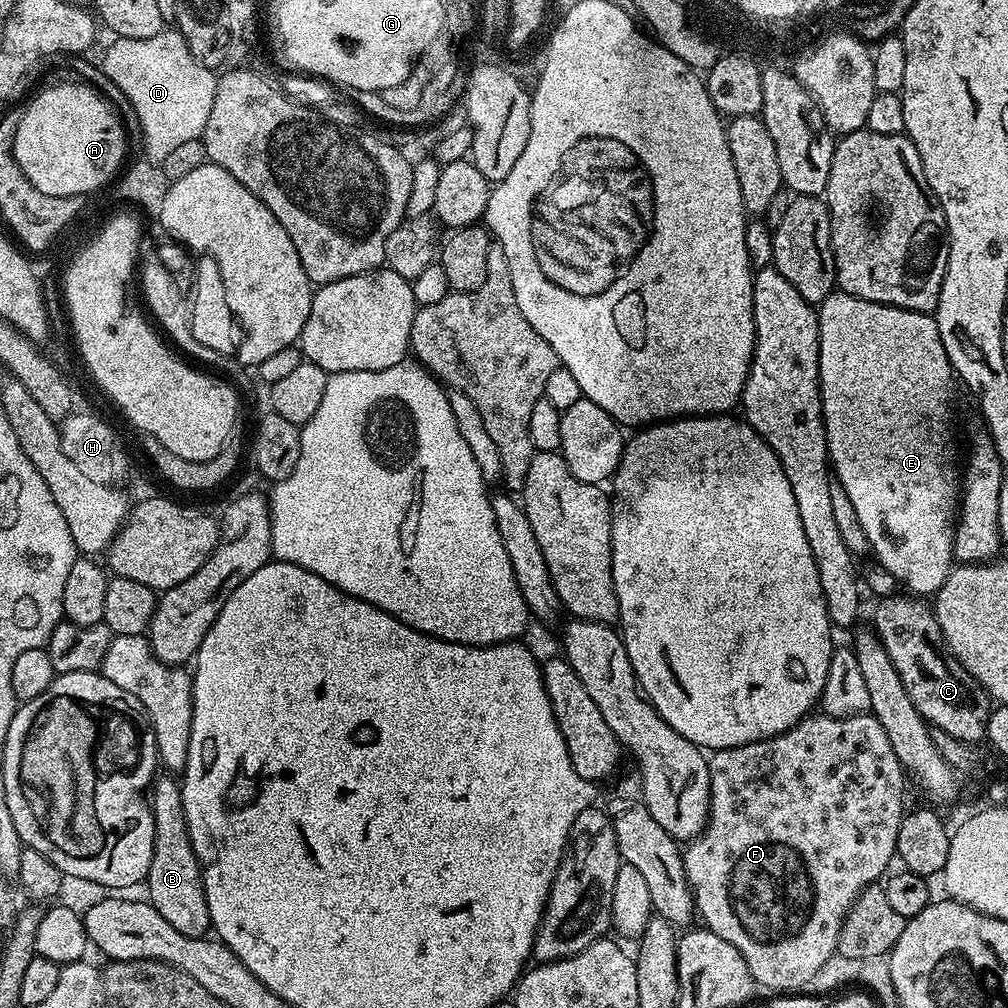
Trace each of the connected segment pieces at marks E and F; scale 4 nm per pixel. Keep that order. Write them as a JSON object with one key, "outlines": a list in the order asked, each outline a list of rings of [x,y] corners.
{"outlines":[[[[835,290],[829,293],[828,297],[818,305],[818,315],[820,317],[820,401],[822,402],[822,414],[824,415],[824,429],[826,430],[826,442],[828,443],[828,458],[830,461],[831,471],[834,473],[834,479],[842,482],[842,490],[846,490],[846,495],[850,497],[850,503],[854,506],[854,510],[858,513],[858,522],[862,522],[862,530],[866,530],[866,538],[870,538],[872,543],[872,552],[878,561],[878,564],[885,568],[893,575],[901,585],[904,584],[909,593],[924,594],[920,592],[928,592],[934,594],[938,589],[944,585],[949,572],[954,567],[954,553],[952,547],[954,546],[954,538],[956,537],[956,521],[958,519],[958,501],[962,496],[962,476],[958,471],[958,464],[956,468],[956,412],[952,409],[952,399],[956,396],[956,384],[954,373],[952,370],[952,363],[946,354],[946,346],[942,346],[942,338],[940,331],[936,325],[935,315],[926,312],[915,312],[909,308],[896,308],[893,304],[879,304],[878,302],[870,302],[863,300],[857,296],[851,296],[845,292]]],[[[809,714],[790,730],[772,736],[768,740],[713,751],[708,769],[710,770],[708,825],[704,827],[701,836],[697,836],[683,849],[684,869],[688,885],[692,888],[692,899],[696,901],[696,912],[699,919],[700,916],[704,919],[702,924],[705,929],[718,934],[718,938],[730,942],[730,946],[734,946],[734,950],[742,954],[753,981],[759,987],[761,984],[764,988],[800,990],[804,984],[810,982],[810,978],[825,965],[826,961],[837,955],[840,931],[853,902],[868,885],[877,883],[881,879],[879,876],[883,877],[889,871],[888,863],[896,856],[898,842],[896,831],[906,811],[904,805],[906,772],[901,768],[894,754],[894,746],[890,746],[890,738],[886,738],[886,730],[882,730],[876,717],[871,714],[862,716]]]]}

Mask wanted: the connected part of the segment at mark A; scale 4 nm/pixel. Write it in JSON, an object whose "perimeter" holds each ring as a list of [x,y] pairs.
{"perimeter":[[[79,82],[56,84],[53,88],[44,88],[28,104],[25,112],[19,113],[20,121],[14,138],[16,161],[21,170],[42,190],[42,194],[51,196],[80,196],[84,193],[95,193],[103,189],[121,171],[120,163],[124,160],[126,141],[124,131],[118,118],[94,94],[94,90]]]}

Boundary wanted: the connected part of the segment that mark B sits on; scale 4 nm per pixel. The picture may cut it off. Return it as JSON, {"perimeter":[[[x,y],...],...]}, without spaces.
{"perimeter":[[[160,774],[150,785],[150,803],[154,814],[154,854],[146,877],[146,899],[158,910],[158,914],[162,914],[162,918],[166,918],[166,922],[170,922],[170,926],[174,926],[174,930],[178,930],[178,934],[200,938],[209,931],[212,919],[204,897],[200,861],[194,854],[186,826],[180,784],[171,779],[175,780],[171,775]]]}

